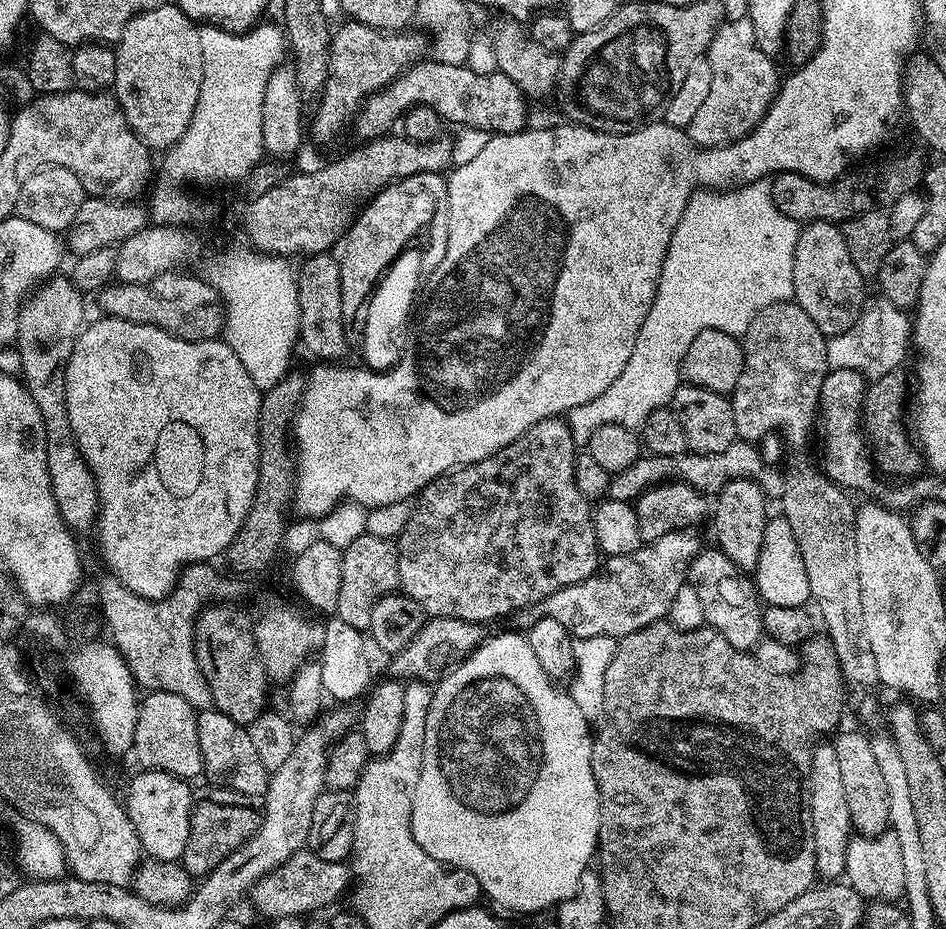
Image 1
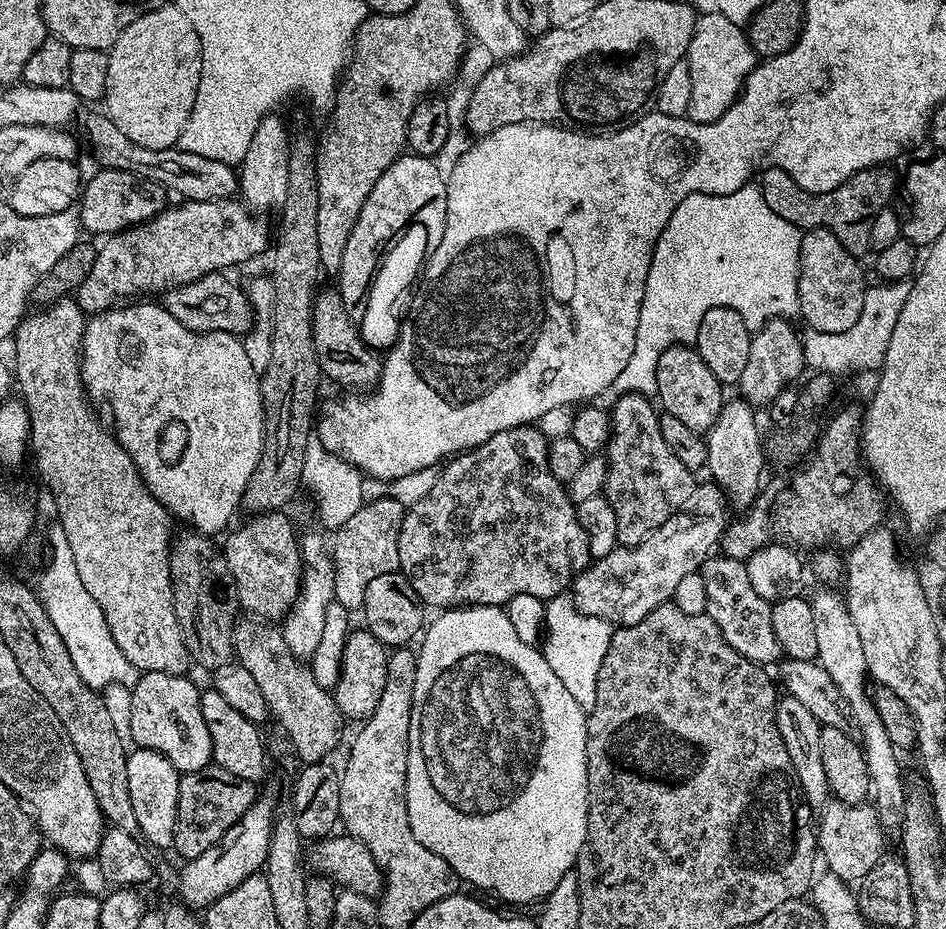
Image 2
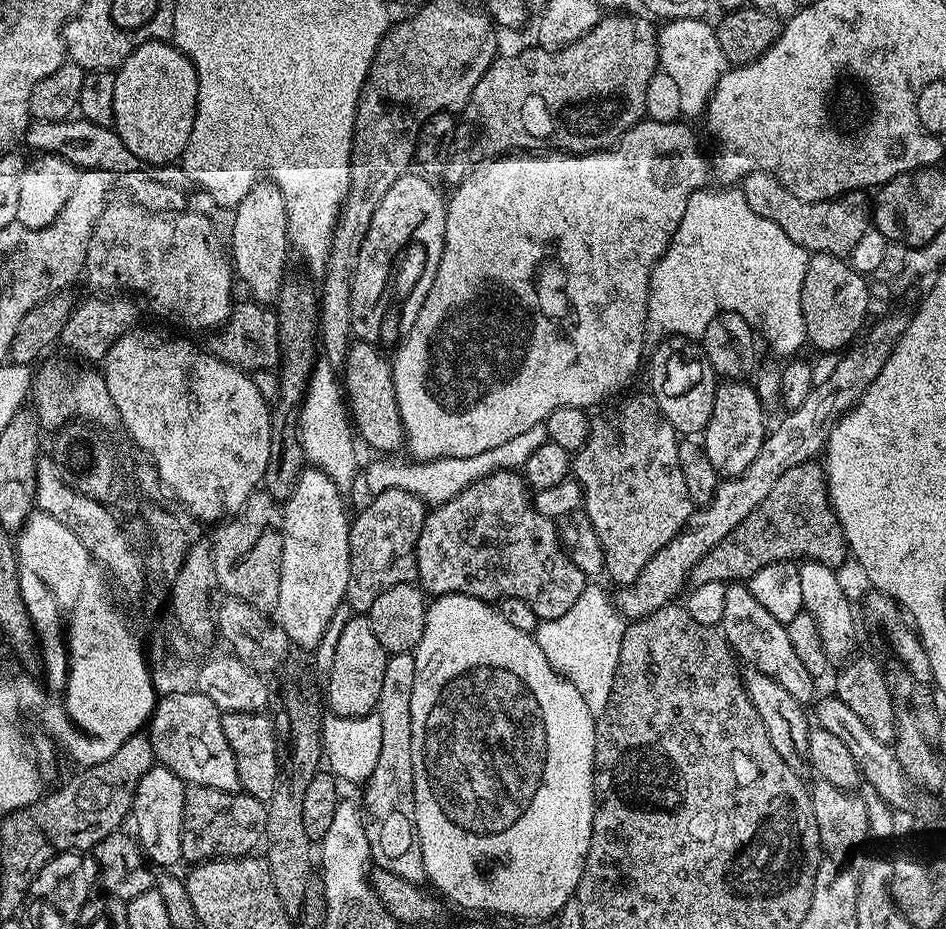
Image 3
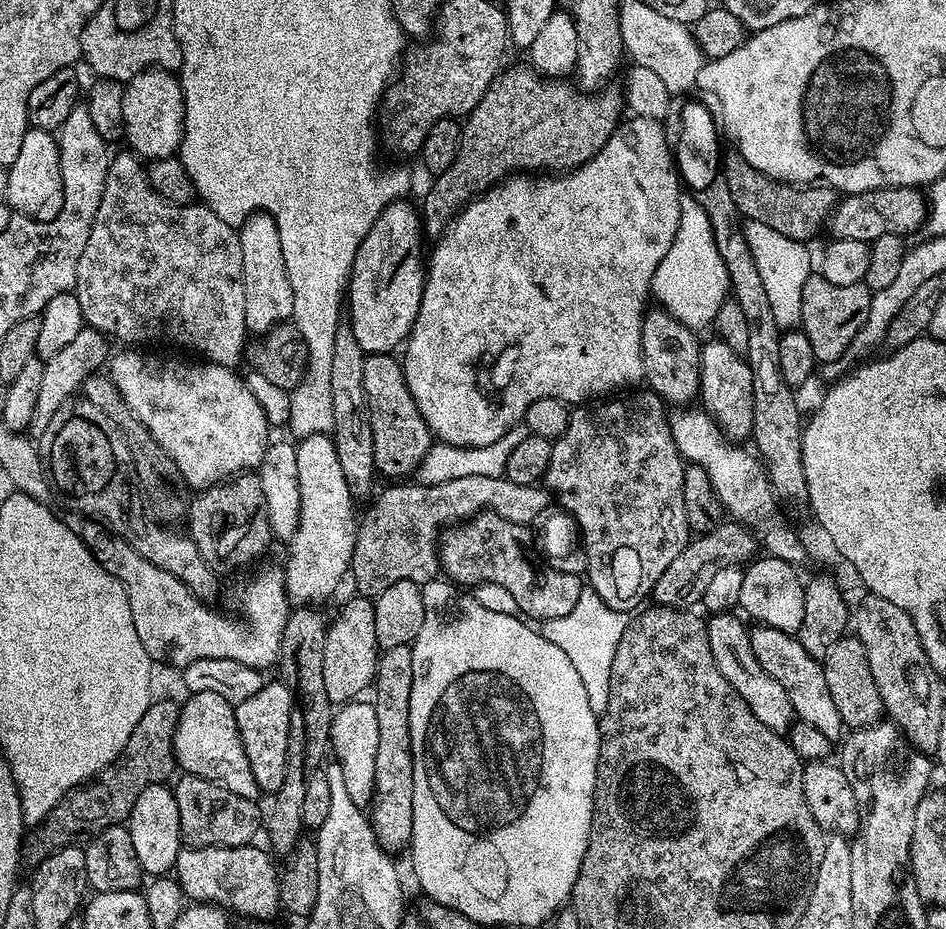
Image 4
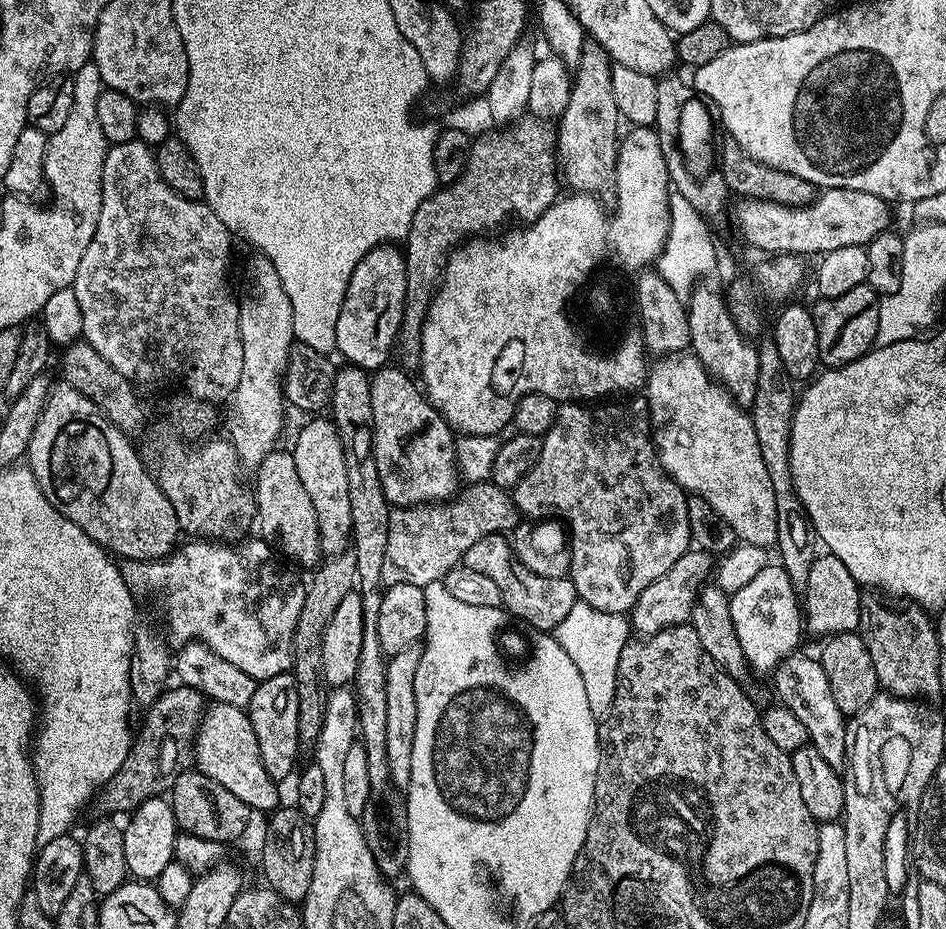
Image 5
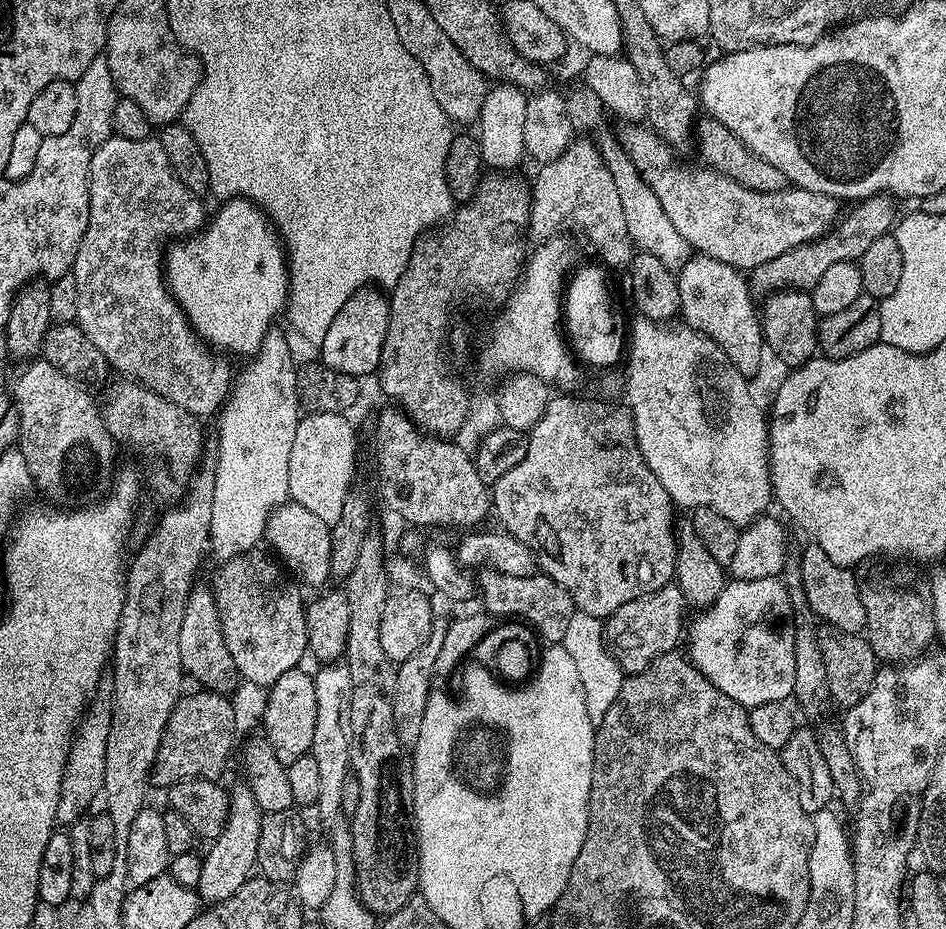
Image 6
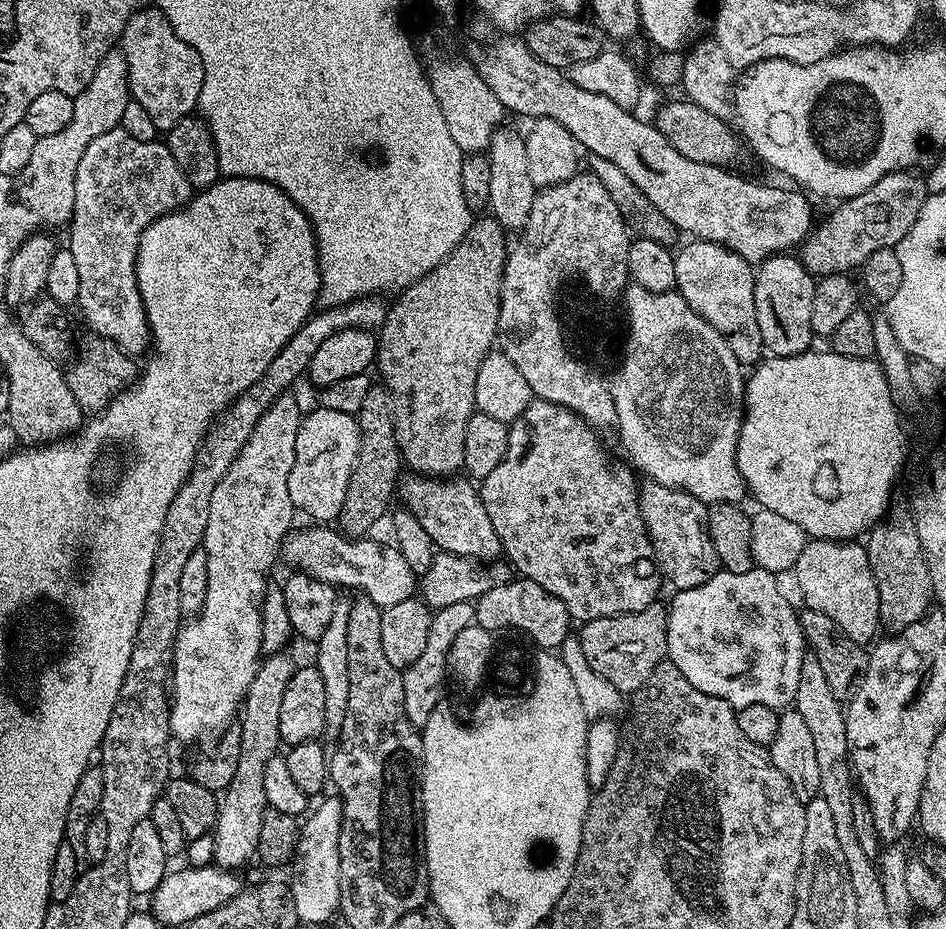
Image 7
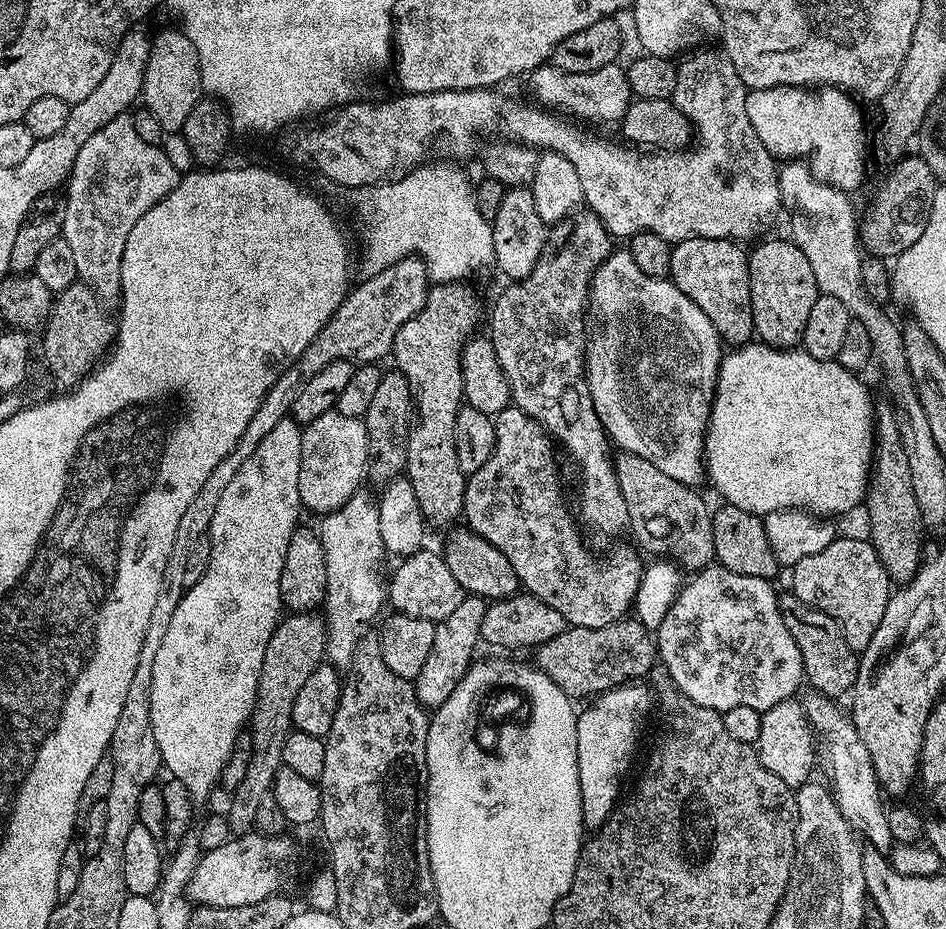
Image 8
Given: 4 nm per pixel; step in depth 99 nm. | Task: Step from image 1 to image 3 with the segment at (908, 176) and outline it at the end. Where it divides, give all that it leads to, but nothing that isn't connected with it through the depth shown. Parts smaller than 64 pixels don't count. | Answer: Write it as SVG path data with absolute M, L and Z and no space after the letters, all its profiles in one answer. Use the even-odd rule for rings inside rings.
M747 172L742 178L742 191L754 214L770 218L778 230L786 233L790 242L798 242L798 246L810 254L825 252L831 256L847 257L854 242L858 242L858 238L862 238L870 227L870 204L864 201L865 193L860 190L845 192L830 200L803 200L790 194L778 178L765 172Z

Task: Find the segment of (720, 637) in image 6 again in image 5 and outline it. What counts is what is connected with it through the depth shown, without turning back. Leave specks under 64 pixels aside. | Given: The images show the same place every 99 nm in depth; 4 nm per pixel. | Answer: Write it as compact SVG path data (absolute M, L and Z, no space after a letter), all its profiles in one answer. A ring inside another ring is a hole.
M769 562L747 586L730 597L730 615L749 669L753 673L775 673L776 667L799 649L800 628L802 632L802 604L790 574L779 563Z

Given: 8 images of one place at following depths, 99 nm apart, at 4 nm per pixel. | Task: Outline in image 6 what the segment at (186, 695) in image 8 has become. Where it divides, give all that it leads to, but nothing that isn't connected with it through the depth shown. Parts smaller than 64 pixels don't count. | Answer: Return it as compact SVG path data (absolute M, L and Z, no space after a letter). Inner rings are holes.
M272 327L266 334L266 338L262 338L262 346L257 350L255 356L247 361L248 364L244 368L244 373L235 377L234 383L230 388L230 395L219 413L220 420L220 461L214 464L216 477L214 478L214 510L210 510L210 541L211 555L220 556L219 558L227 558L230 556L240 556L244 552L253 551L257 547L258 542L261 543L265 539L267 530L267 522L271 518L271 514L281 504L289 499L288 494L288 471L290 470L290 449L294 447L294 433L298 431L298 422L302 415L300 407L300 390L298 387L298 367L292 361L292 348L288 345L288 340L279 332L279 327Z

